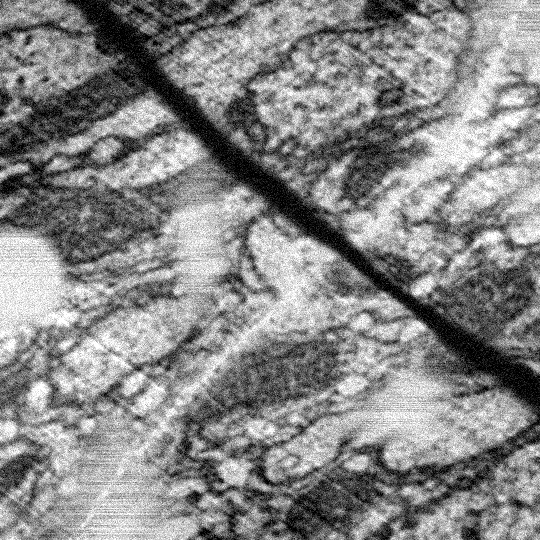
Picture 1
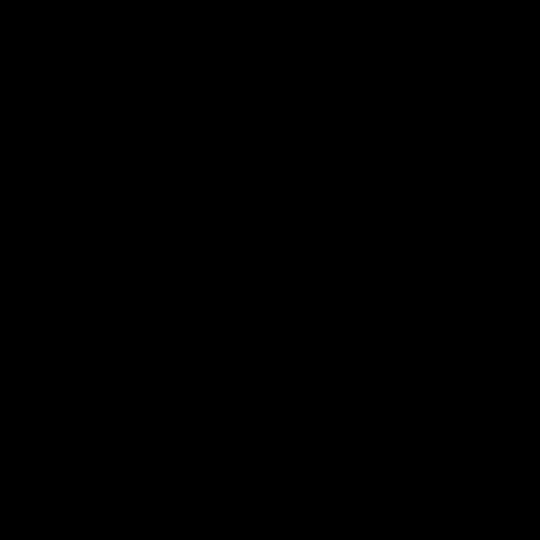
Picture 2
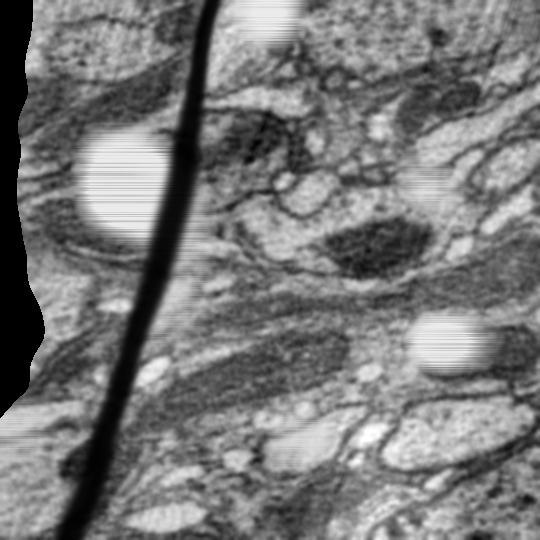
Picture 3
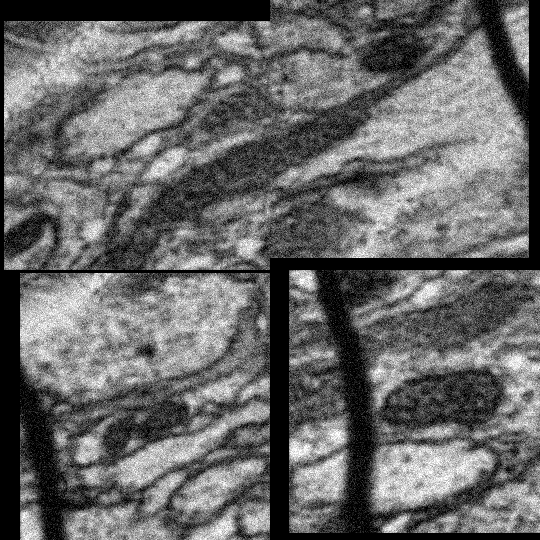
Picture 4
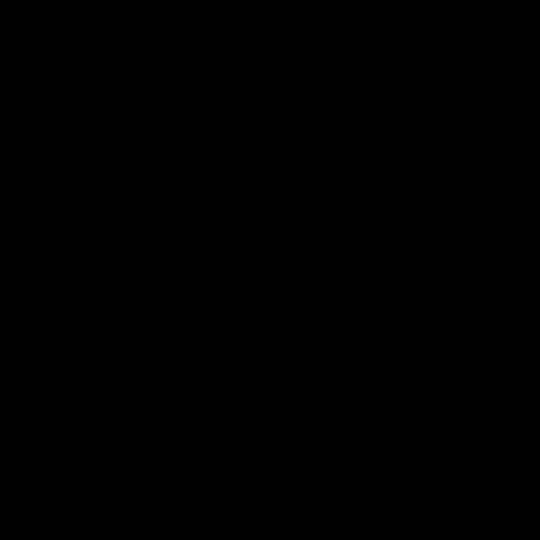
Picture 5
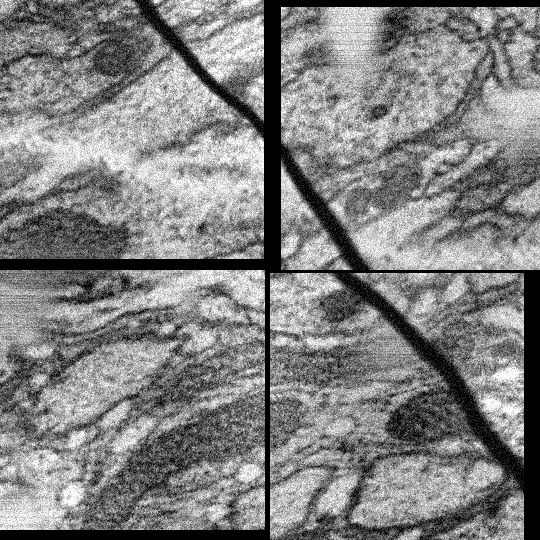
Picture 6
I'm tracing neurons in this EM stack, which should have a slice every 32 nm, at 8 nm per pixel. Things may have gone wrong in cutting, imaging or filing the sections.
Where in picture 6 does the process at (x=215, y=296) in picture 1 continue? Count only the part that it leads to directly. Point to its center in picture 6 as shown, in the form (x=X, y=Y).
(x=196, y=338)

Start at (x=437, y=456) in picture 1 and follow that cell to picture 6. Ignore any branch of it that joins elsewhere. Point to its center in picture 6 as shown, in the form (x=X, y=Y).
(x=400, y=490)

